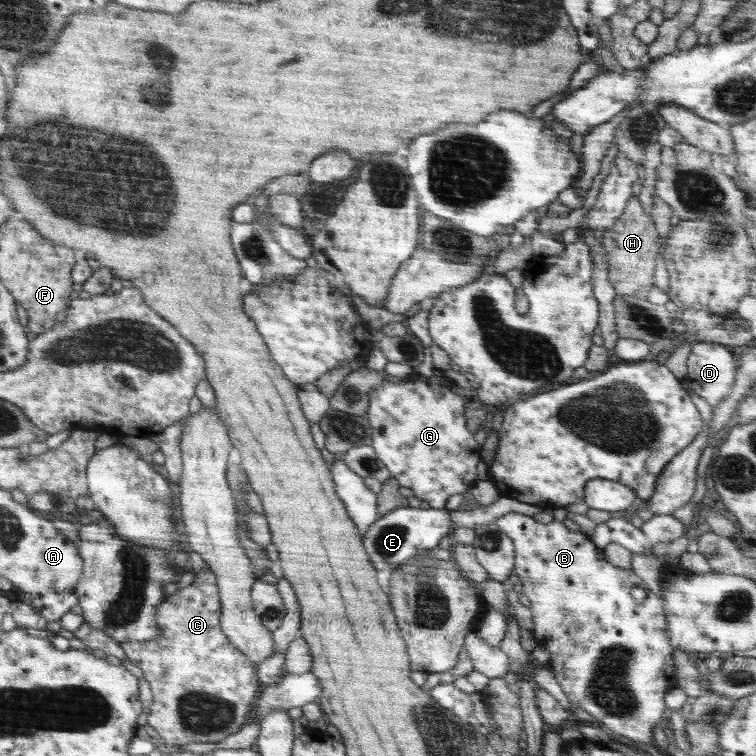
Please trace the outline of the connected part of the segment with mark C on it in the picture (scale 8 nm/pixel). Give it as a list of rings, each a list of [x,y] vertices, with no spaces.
[[[210,568],[194,571],[195,580],[175,595],[170,595],[158,606],[155,619],[159,636],[148,643],[122,643],[126,657],[144,673],[150,685],[153,704],[147,709],[143,723],[148,723],[158,732],[159,742],[168,745],[196,744],[196,742],[220,742],[238,732],[248,716],[252,700],[256,700],[258,678],[252,662],[246,654],[231,644],[222,630],[222,598],[219,596],[218,578]]]

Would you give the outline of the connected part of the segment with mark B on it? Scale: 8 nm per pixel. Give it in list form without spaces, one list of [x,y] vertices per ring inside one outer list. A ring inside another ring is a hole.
[[[512,511],[508,514],[504,514],[495,521],[499,528],[506,536],[511,537],[515,546],[515,578],[518,579],[518,589],[522,591],[528,601],[530,601],[530,612],[533,616],[534,629],[531,630],[532,634],[536,638],[539,645],[543,646],[551,653],[551,668],[554,673],[556,682],[562,688],[562,692],[568,697],[568,700],[573,706],[577,706],[593,718],[598,719],[605,725],[606,729],[613,730],[615,733],[622,734],[630,740],[637,741],[638,743],[656,744],[652,740],[652,726],[655,726],[662,720],[664,716],[664,696],[672,690],[677,688],[676,680],[668,680],[676,674],[676,668],[674,668],[674,660],[672,660],[672,644],[670,637],[667,636],[668,620],[665,614],[663,601],[652,590],[648,589],[648,586],[640,577],[638,577],[634,571],[630,569],[620,568],[617,565],[613,565],[611,561],[606,558],[606,552],[603,549],[597,547],[591,539],[581,531],[571,531],[563,522],[551,521],[547,524],[537,522],[534,517],[519,513],[518,511]],[[634,586],[640,586],[646,590],[647,597],[642,603],[636,603],[636,600],[632,598],[631,589]]]

